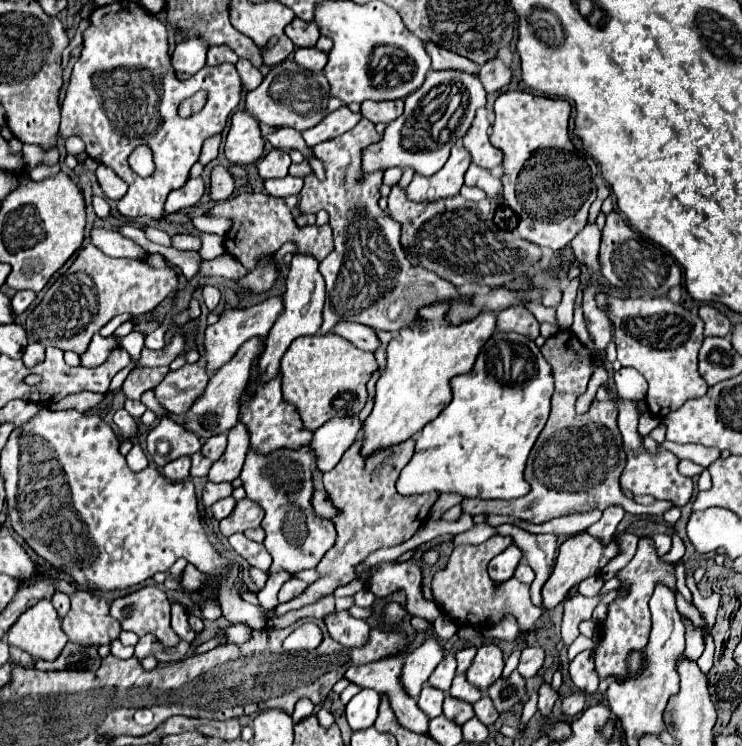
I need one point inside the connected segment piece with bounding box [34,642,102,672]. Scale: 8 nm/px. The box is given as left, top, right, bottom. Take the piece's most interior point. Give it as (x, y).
(74, 656)

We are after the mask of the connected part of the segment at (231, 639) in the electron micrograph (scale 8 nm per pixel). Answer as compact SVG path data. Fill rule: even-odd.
M230 624L230 626L226 626L220 632L224 632L228 636L228 644L242 644L242 642L248 640L248 636L250 636L252 630L248 626L244 626L244 624L238 624L238 626Z

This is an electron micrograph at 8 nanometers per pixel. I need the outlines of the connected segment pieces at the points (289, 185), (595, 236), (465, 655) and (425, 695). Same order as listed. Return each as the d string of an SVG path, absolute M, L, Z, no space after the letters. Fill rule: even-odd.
M286 176L286 178L280 178L280 180L266 180L264 186L266 186L266 192L270 196L286 198L290 194L300 194L300 190L302 190L302 178Z
M586 224L584 230L578 232L578 236L572 240L572 250L578 262L586 264L596 274L600 274L598 248L600 248L600 228L596 224Z
M468 646L468 648L462 648L456 652L456 660L458 660L458 674L464 674L468 670L468 666L472 664L476 656L476 646Z
M424 686L422 692L420 692L420 698L418 698L418 706L430 716L430 718L436 718L442 714L442 700L444 700L444 694L432 686Z

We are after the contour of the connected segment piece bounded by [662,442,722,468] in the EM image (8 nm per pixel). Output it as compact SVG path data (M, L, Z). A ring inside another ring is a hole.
M664 442L664 448L668 448L672 454L676 454L678 458L688 458L696 464L700 464L702 468L708 468L714 460L720 458L720 450L718 448L706 448L706 446L698 446L698 444L676 444L676 442Z

